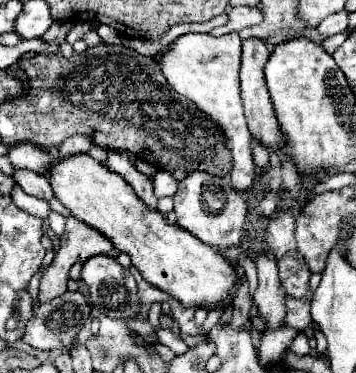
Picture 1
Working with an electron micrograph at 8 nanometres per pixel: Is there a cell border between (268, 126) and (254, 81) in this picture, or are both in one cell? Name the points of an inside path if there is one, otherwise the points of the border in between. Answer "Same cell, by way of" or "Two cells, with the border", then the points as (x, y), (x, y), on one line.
Same cell, by way of (255, 105)

